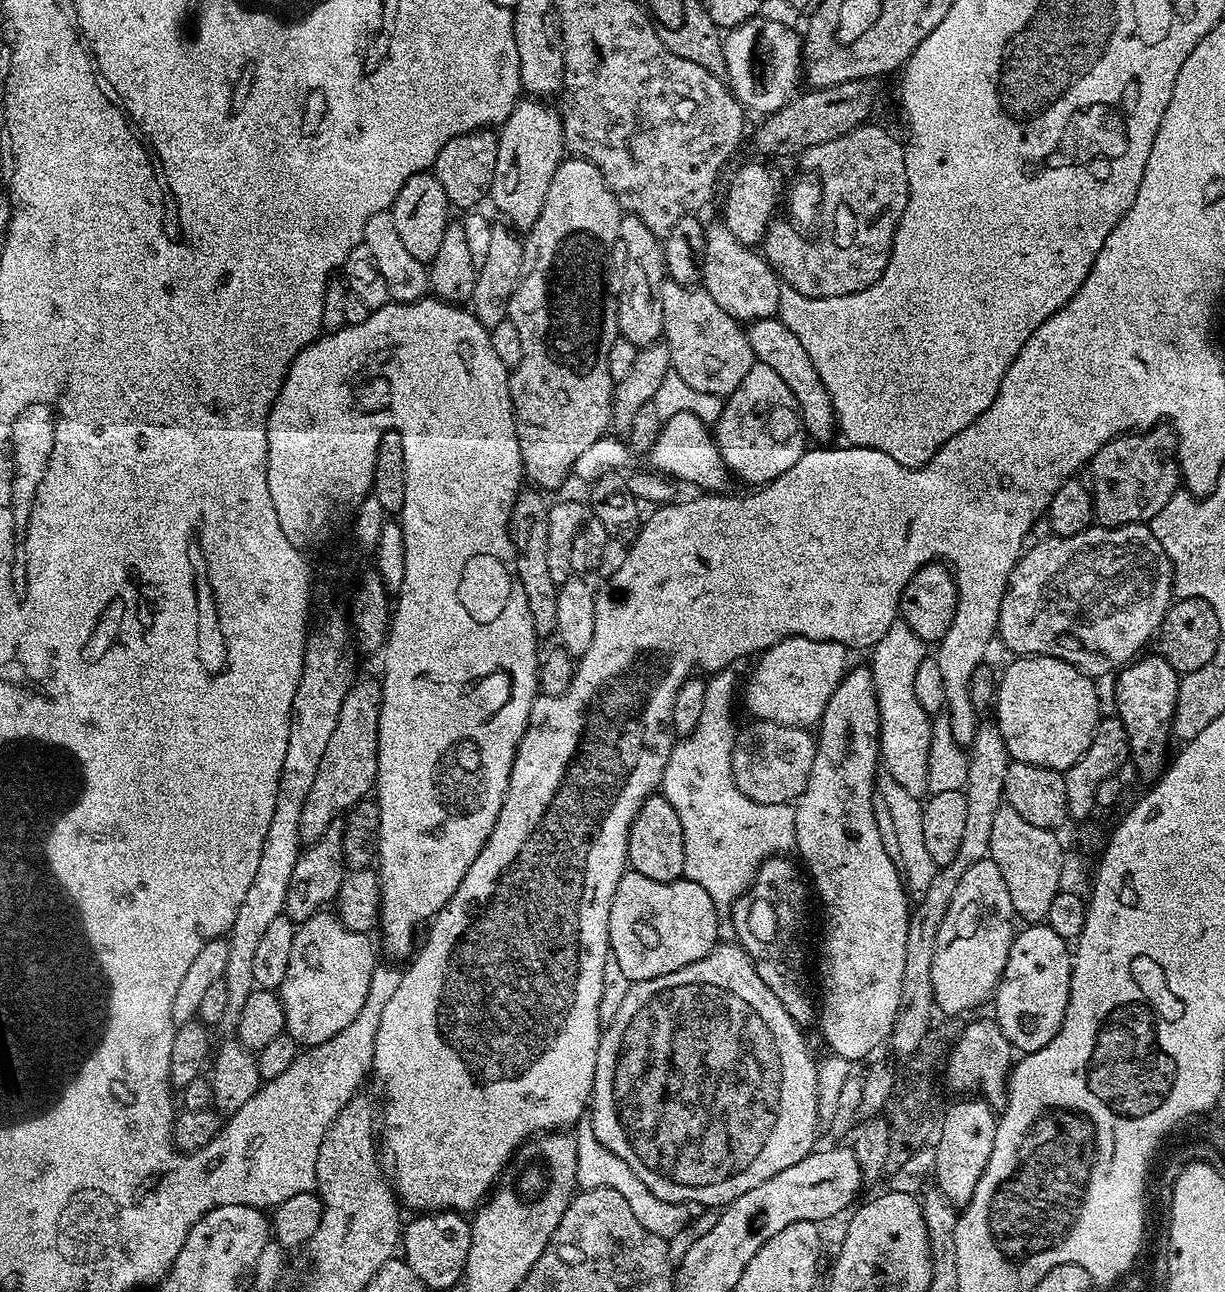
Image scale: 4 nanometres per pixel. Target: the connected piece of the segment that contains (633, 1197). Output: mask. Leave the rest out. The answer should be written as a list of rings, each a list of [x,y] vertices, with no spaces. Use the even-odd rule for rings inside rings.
[[[591,1130],[577,1131],[575,1138],[578,1150],[577,1189],[609,1188],[617,1194],[622,1194],[622,1198],[626,1198],[626,1203],[630,1206],[630,1211],[638,1218],[638,1222],[642,1222],[642,1226],[646,1226],[646,1230],[650,1230],[650,1234],[658,1234],[667,1241],[692,1223],[694,1219],[693,1205],[666,1202],[662,1198],[650,1194],[650,1190],[646,1190],[646,1182],[642,1182],[642,1178],[638,1178],[638,1174],[634,1174],[634,1170],[630,1170],[630,1166],[626,1162],[622,1162],[622,1158],[618,1158],[618,1154],[610,1154],[610,1150],[606,1150],[606,1146],[602,1146],[602,1142],[598,1142],[598,1138]]]

